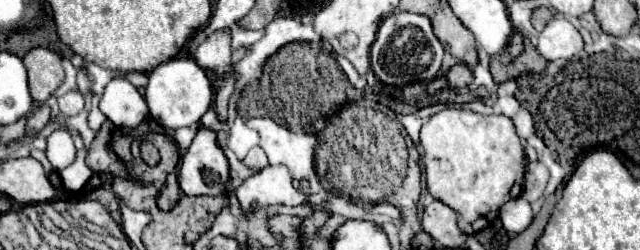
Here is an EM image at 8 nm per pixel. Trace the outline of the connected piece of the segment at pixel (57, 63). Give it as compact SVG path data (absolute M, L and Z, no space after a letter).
M36 47L36 49L30 49L24 55L22 61L28 69L30 97L36 103L46 101L64 79L64 69L62 69L60 55L56 55L50 49Z

